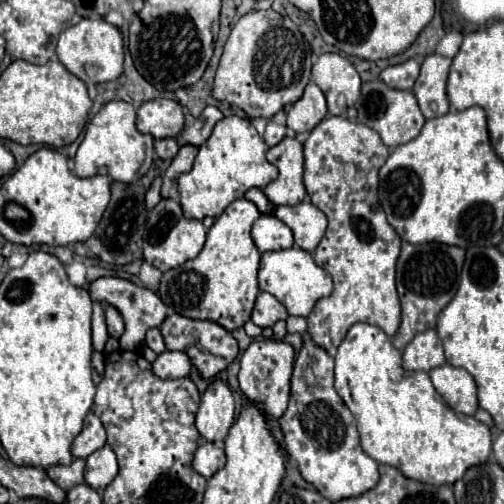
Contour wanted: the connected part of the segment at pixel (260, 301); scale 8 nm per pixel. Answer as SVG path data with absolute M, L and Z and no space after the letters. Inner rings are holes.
M260 292L256 296L256 304L252 308L252 314L250 314L250 320L260 326L260 328L266 328L266 326L274 326L278 320L286 320L288 318L288 312L286 308L268 292Z

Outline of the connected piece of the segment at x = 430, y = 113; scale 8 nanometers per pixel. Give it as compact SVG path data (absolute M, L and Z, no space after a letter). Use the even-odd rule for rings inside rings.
M428 54L420 66L420 76L412 88L418 106L426 118L444 116L450 112L446 98L446 80L452 60L438 54Z

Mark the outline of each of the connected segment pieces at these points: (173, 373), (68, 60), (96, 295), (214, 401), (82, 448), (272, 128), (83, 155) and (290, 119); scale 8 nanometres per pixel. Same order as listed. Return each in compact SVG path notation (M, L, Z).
M166 350L166 352L158 354L158 358L154 360L152 366L154 366L152 370L158 378L184 378L190 374L192 362L186 352Z
M84 18L82 22L70 26L60 34L58 48L56 48L58 60L80 80L84 82L110 82L116 80L122 74L122 62L124 62L124 40L116 26L108 24L106 20L90 20Z
M102 276L102 278L94 280L94 282L90 282L88 292L90 292L90 296L92 296L94 302L110 304L110 306L114 306L122 314L126 330L124 330L124 334L120 338L120 346L124 350L142 352L146 330L150 330L154 326L160 326L164 322L164 318L166 318L166 304L152 290L148 290L144 286L136 286L136 284L132 284L130 280L124 280L124 278Z
M212 378L196 414L196 428L208 440L220 444L234 424L234 396L228 382Z
M88 414L84 418L84 428L72 442L72 456L76 458L88 458L94 450L102 448L106 444L106 430L96 414Z
M272 120L266 124L264 140L266 140L266 144L268 144L268 146L276 146L284 136L286 136L286 126L280 126L280 124L272 122Z
M108 102L92 118L86 128L84 140L74 156L74 174L78 178L90 178L96 174L108 174L118 182L140 180L154 162L154 138L136 130L136 108L128 102Z
M308 84L304 88L304 94L300 100L296 100L286 116L286 126L294 130L296 134L300 132L310 132L320 120L324 120L328 114L326 110L326 98L320 92L316 84Z

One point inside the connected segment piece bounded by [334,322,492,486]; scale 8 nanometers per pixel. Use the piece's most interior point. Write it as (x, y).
(403, 422)

